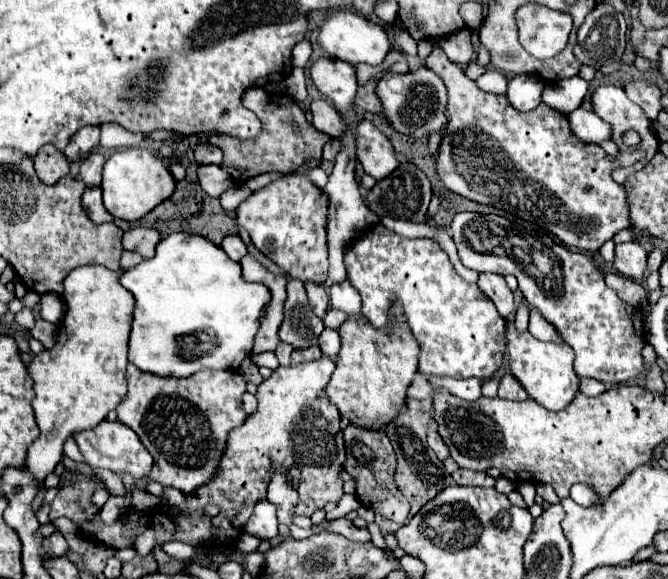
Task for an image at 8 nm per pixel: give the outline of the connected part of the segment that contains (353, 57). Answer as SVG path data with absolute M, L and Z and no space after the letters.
M334 11L332 15L328 15L320 33L318 33L318 41L330 57L342 59L342 61L352 63L352 65L356 65L356 63L380 65L384 61L384 57L388 55L388 51L392 49L390 37L384 31L384 27L372 23L366 17L350 13L350 11Z

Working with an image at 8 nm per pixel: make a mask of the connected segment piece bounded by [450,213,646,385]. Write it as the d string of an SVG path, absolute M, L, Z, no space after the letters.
M456 213L450 229L464 267L478 273L512 273L518 279L518 287L528 303L540 309L574 349L578 377L620 385L644 373L640 355L646 343L642 313L618 299L586 255L570 251L546 235L518 231L508 219L498 215Z

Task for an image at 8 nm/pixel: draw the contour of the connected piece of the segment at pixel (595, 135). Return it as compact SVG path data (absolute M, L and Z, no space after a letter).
M582 107L568 115L568 123L572 133L584 143L600 143L604 139L610 139L610 125L606 125L602 119L598 119L598 115Z

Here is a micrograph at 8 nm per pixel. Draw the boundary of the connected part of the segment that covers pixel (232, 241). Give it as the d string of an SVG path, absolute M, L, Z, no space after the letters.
M228 235L228 237L224 237L222 239L222 249L228 253L228 257L230 259L234 259L234 261L240 261L248 251L246 251L246 245L242 243L242 239L238 237L238 235Z

